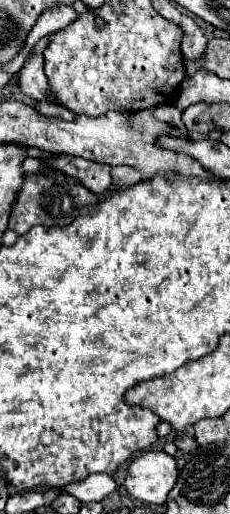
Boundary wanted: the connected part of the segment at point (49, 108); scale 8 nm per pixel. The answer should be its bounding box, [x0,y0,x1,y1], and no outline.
[36,101,76,121]

